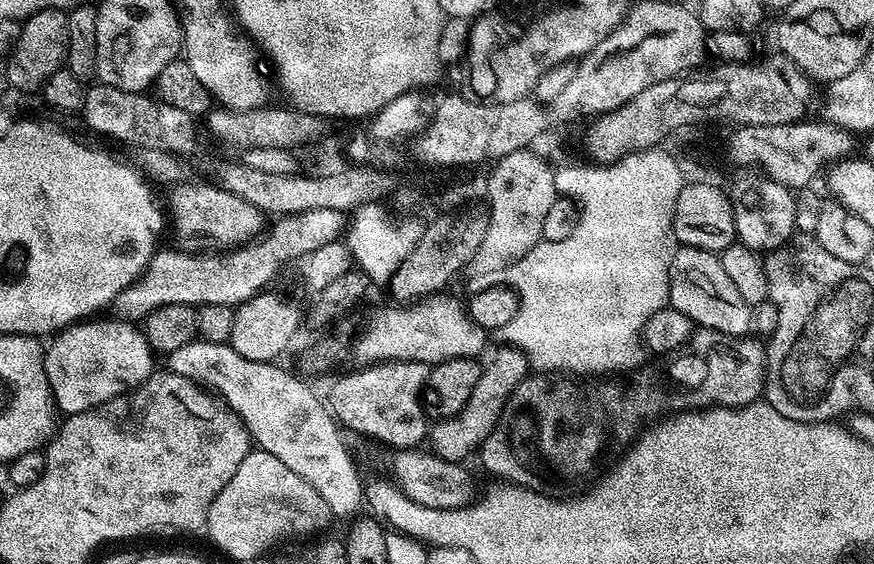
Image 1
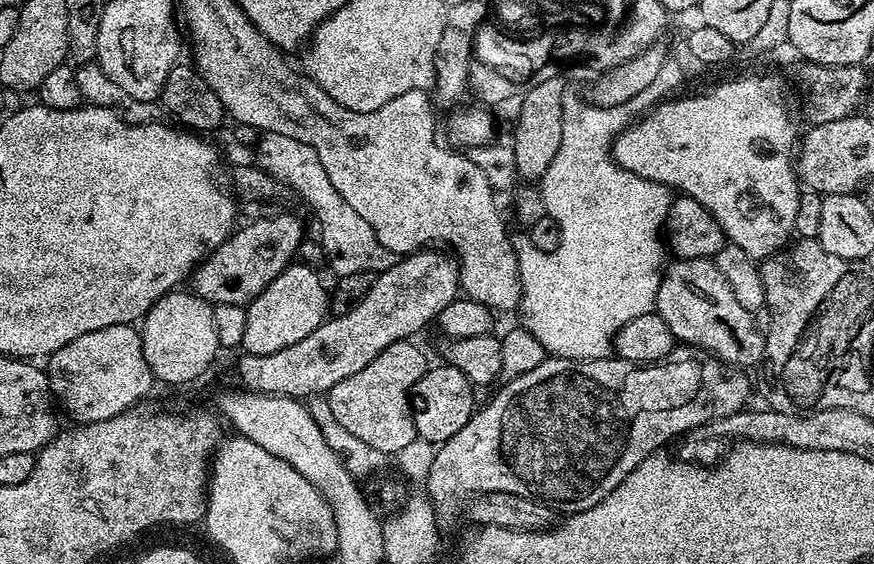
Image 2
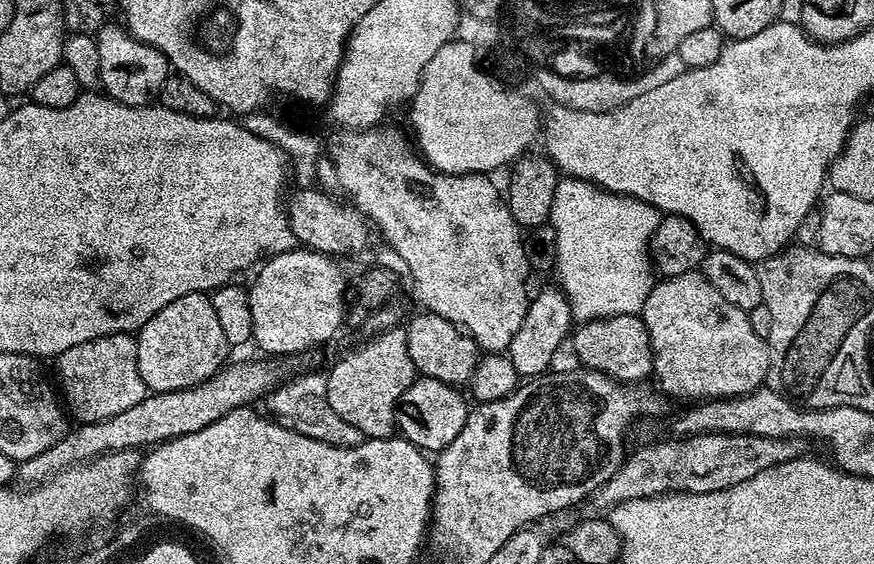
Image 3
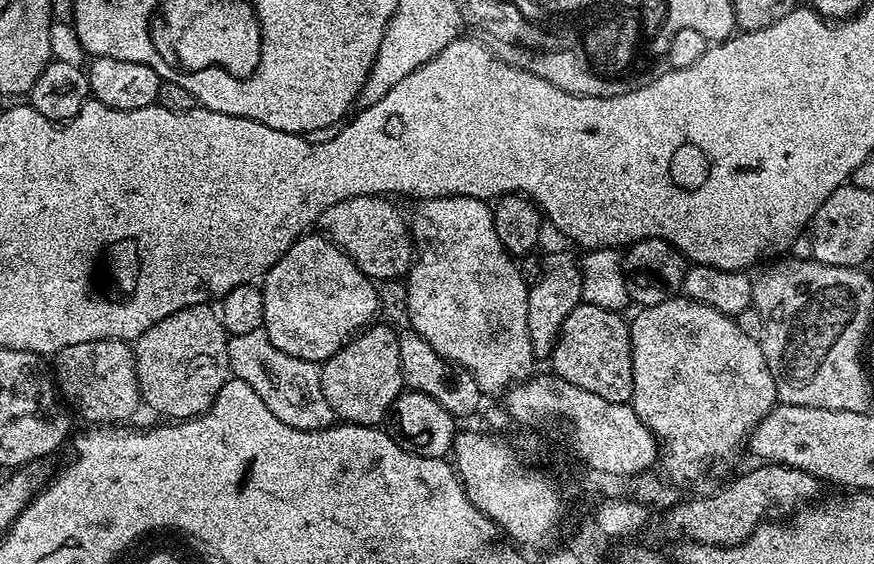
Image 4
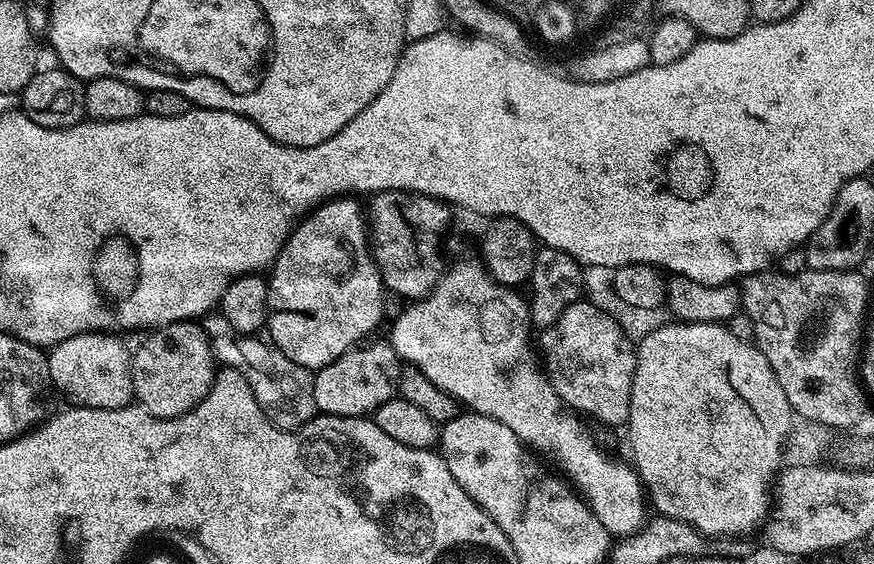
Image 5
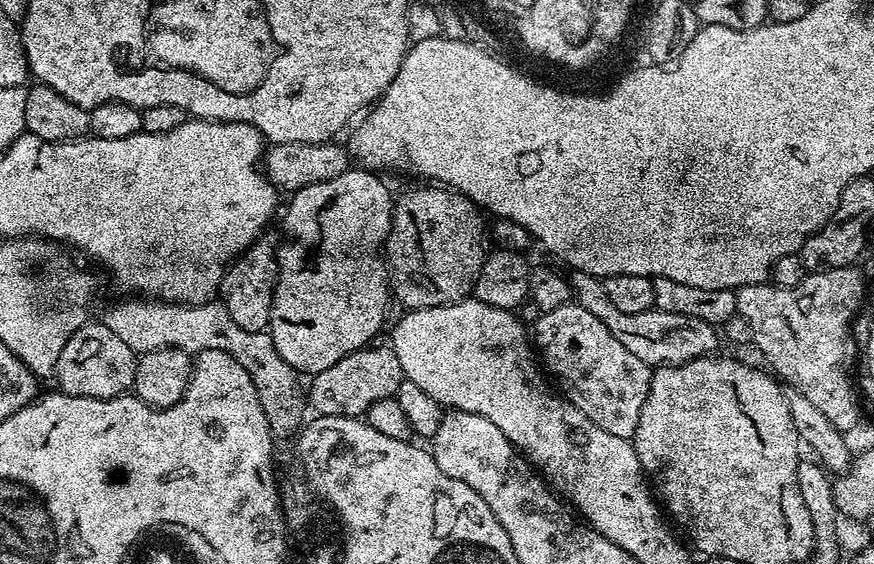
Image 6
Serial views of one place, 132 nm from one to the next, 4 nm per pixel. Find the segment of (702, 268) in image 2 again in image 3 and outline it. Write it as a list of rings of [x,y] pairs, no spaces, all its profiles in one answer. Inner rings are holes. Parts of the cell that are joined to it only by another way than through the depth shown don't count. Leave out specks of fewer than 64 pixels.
[[[697,270],[653,283],[642,319],[652,347],[654,380],[668,396],[688,402],[749,396],[768,378],[768,346],[754,334],[747,312],[726,302]]]

